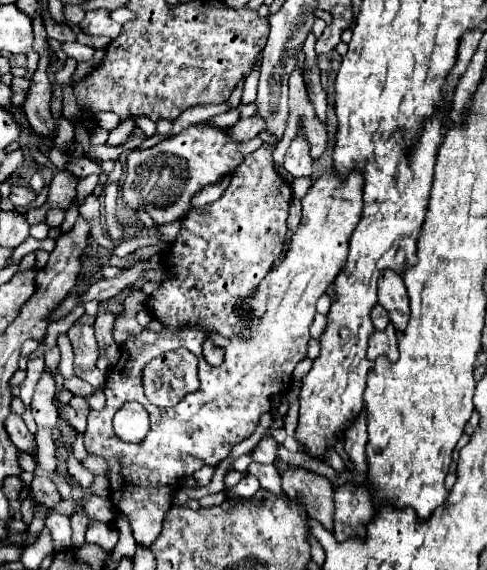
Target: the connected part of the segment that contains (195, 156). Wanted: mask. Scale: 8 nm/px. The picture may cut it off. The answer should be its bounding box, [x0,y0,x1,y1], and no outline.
[121,125,263,225]

